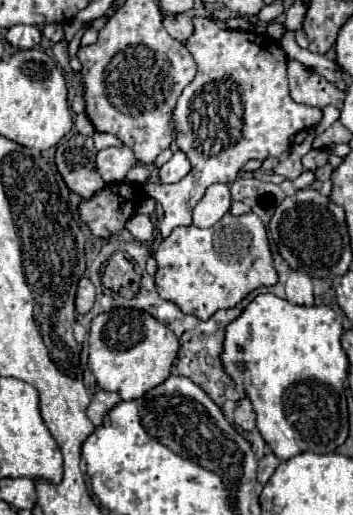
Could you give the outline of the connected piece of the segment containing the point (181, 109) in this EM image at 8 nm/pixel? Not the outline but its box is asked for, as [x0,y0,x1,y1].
[142,17,322,237]

